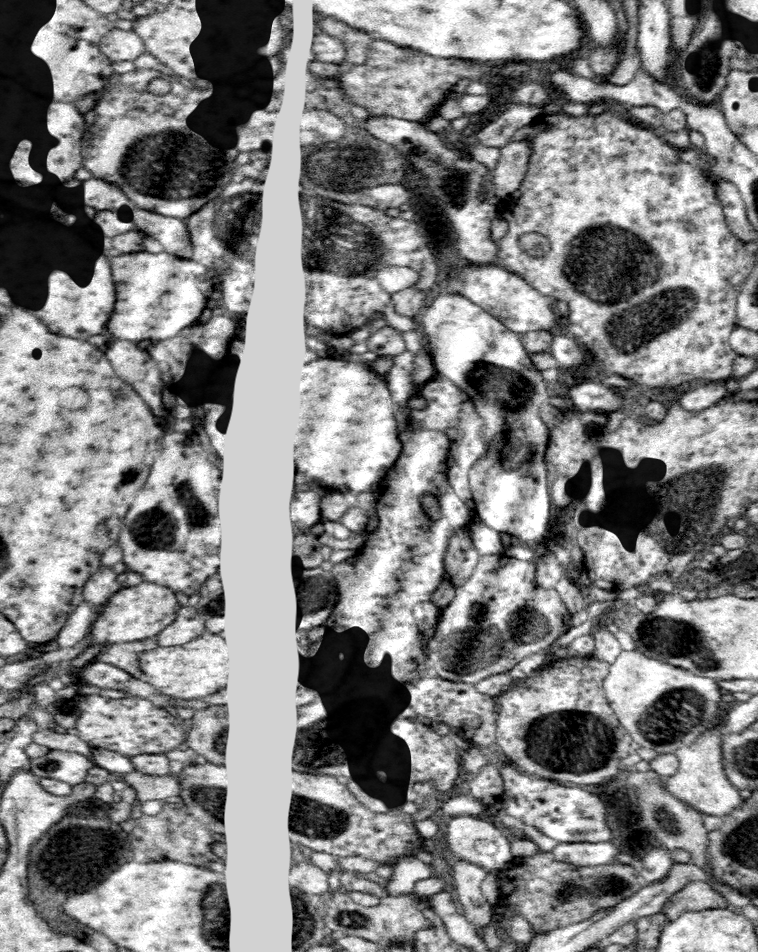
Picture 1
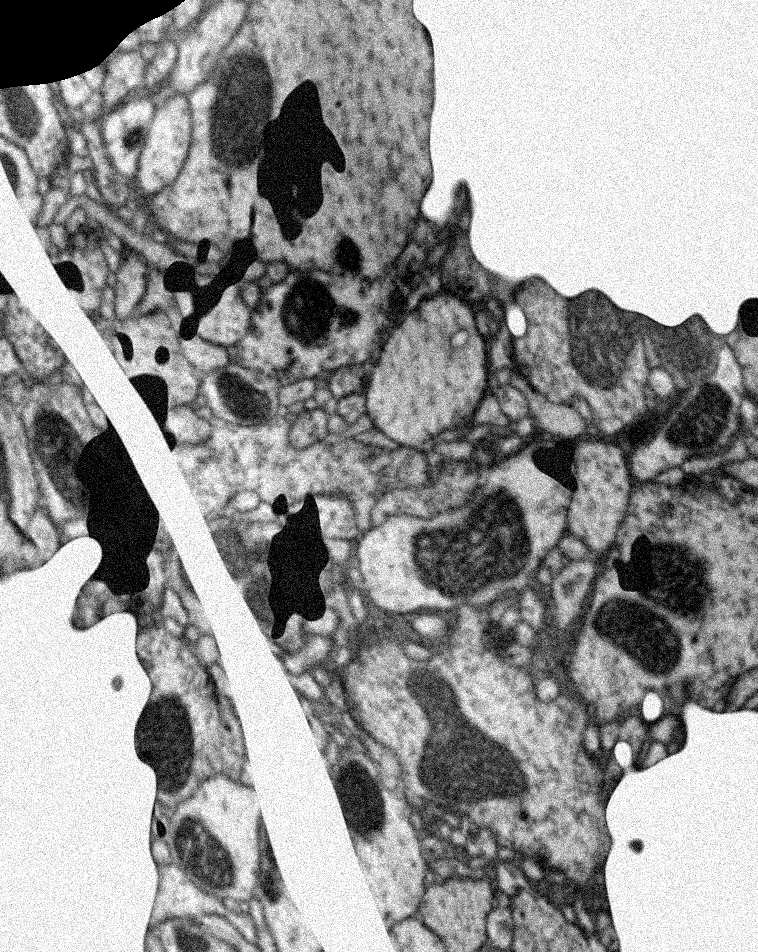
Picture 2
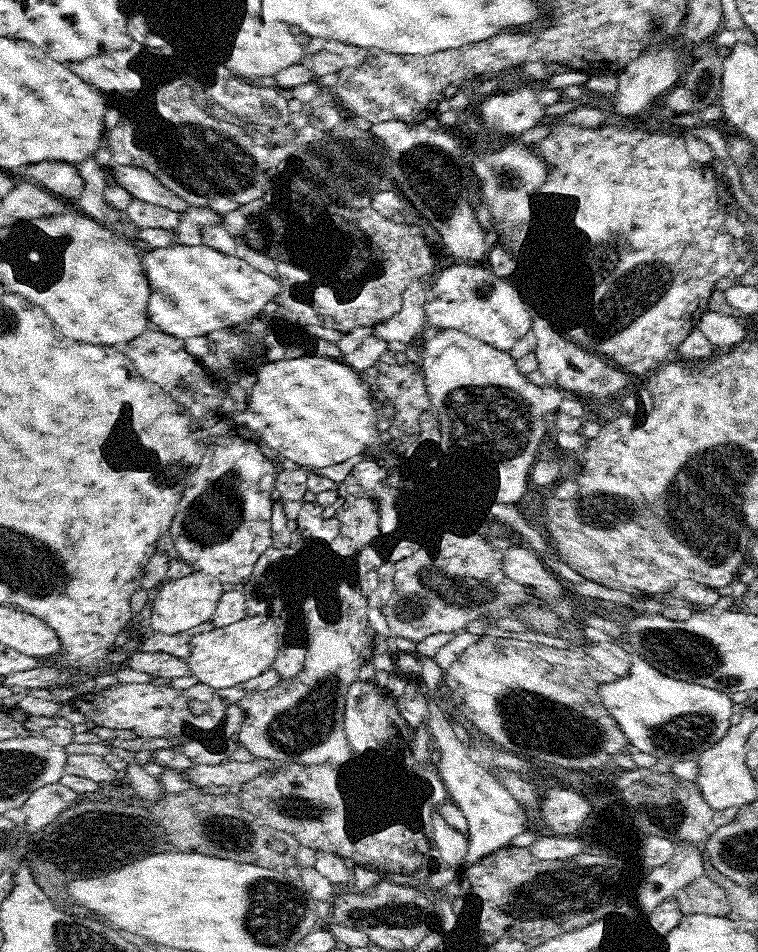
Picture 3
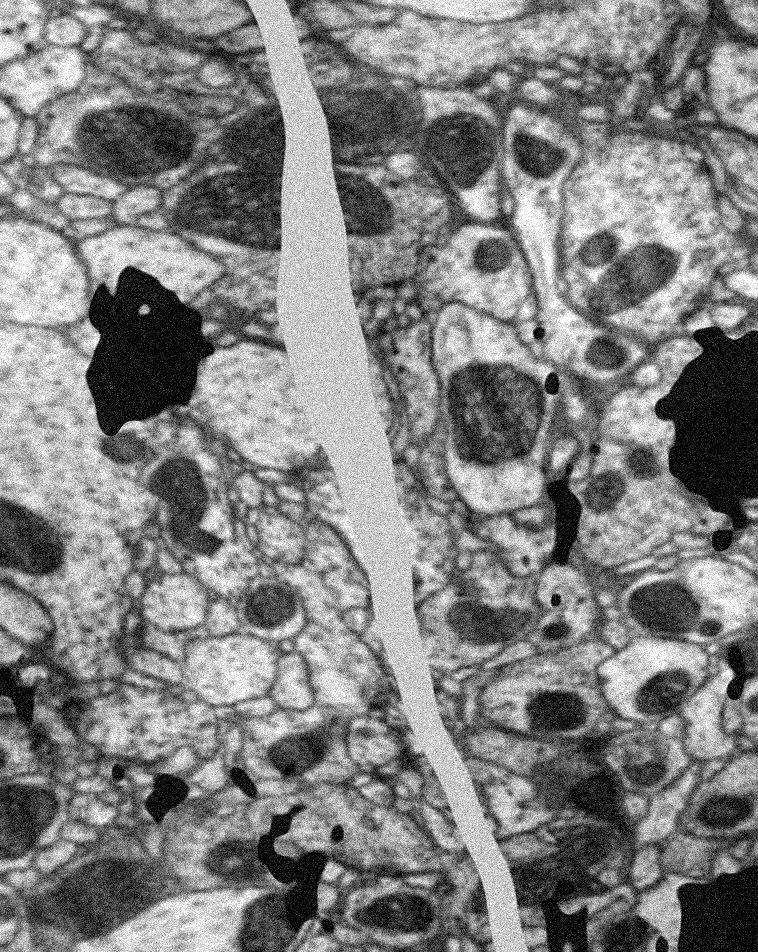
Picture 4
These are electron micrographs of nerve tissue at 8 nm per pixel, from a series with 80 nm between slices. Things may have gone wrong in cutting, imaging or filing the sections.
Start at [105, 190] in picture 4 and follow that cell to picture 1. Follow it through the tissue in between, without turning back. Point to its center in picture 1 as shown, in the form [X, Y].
[103, 196]

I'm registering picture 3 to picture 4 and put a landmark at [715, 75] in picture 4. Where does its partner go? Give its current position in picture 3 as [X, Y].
[729, 72]

